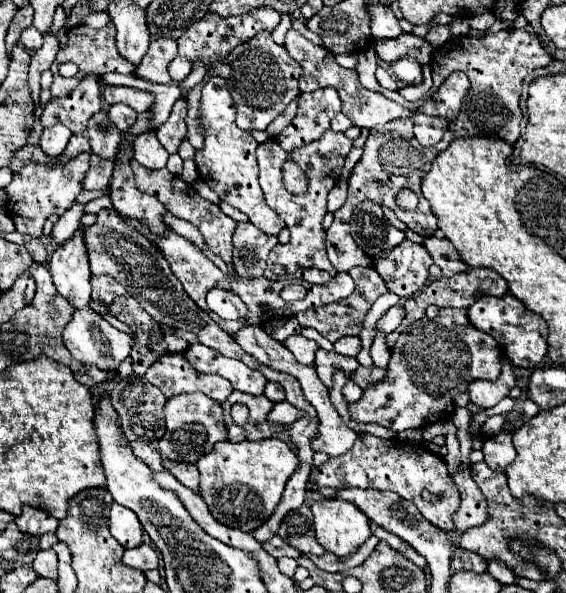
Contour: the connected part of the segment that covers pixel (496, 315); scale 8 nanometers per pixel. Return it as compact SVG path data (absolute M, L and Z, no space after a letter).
M507 293L505 297L491 297L483 295L469 307L469 321L487 331L503 349L503 353L513 361L515 367L537 367L547 353L547 335L549 329L545 327L545 320L540 315L529 311L517 297Z

